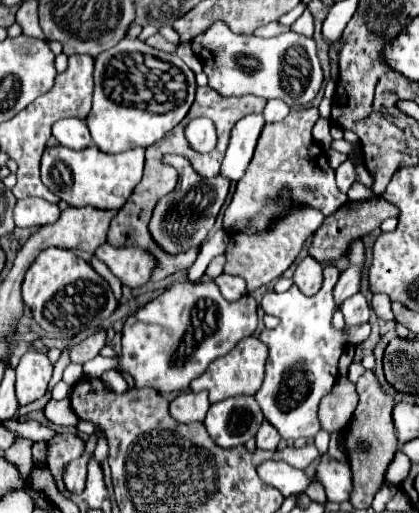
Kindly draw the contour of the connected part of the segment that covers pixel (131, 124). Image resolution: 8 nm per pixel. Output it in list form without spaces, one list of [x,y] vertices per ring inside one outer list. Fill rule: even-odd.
[[[123,39],[119,41],[113,49],[109,51],[103,51],[97,59],[95,59],[95,93],[93,93],[93,109],[89,113],[89,117],[85,119],[89,131],[91,131],[91,137],[93,137],[93,143],[103,151],[103,153],[123,153],[123,151],[129,151],[133,147],[149,147],[153,145],[155,141],[163,139],[175,125],[179,125],[185,115],[189,113],[193,101],[195,101],[195,91],[197,91],[197,83],[195,83],[195,73],[175,55],[175,53],[163,53],[163,51],[157,51],[153,47],[149,47],[147,43],[139,41],[139,39]],[[127,53],[141,53],[141,55],[151,55],[155,59],[161,59],[165,63],[171,65],[171,73],[167,75],[167,83],[179,83],[179,91],[177,91],[177,107],[167,111],[167,113],[149,113],[149,111],[143,111],[143,109],[137,109],[137,107],[125,107],[125,105],[119,105],[115,101],[109,99],[109,95],[105,93],[105,81],[109,79],[107,77],[107,69],[109,73],[115,73],[117,69],[117,57],[121,55],[127,55]]]

